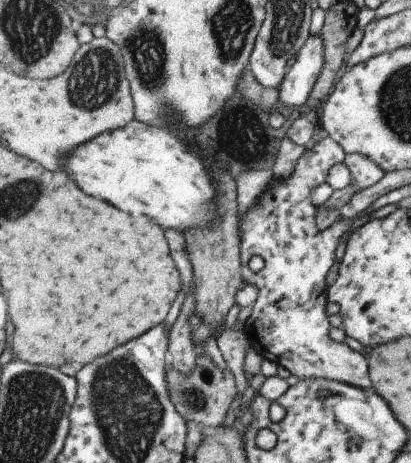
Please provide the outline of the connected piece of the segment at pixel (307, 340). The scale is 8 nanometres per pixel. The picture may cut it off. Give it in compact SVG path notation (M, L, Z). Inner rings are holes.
M323 133L322 139L300 156L293 172L288 177L270 181L257 202L242 216L242 276L245 282L252 283L258 289L257 299L251 304L254 316L246 321L244 327L251 347L260 352L265 359L287 369L299 380L327 379L371 391L372 380L369 376L368 358L361 356L361 352L353 350L347 342L335 342L331 338L331 330L335 326L330 321L330 316L327 316L330 286L325 285L325 278L337 260L335 252L339 248L341 236L355 226L359 217L335 220L332 225L319 230L318 206L313 204L311 196L317 186L328 182L331 168L337 163L343 163L347 155L341 143L329 134ZM255 255L259 255L265 262L265 266L257 273L249 268L249 262Z

